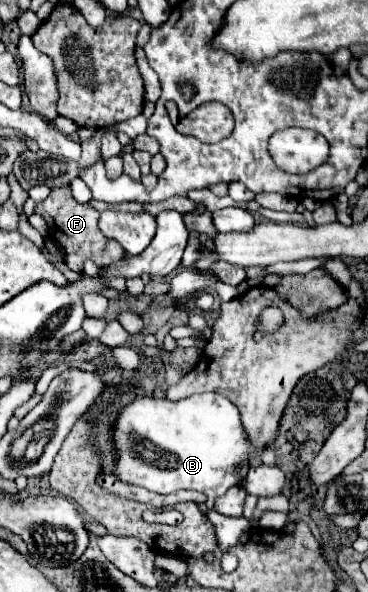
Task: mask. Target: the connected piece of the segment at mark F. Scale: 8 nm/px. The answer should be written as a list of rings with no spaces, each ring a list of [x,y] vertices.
[[[68,186],[52,188],[50,196],[46,200],[38,202],[36,214],[40,214],[48,222],[50,236],[66,250],[66,266],[70,270],[80,272],[86,258],[92,258],[98,266],[104,266],[110,260],[118,260],[120,258],[120,244],[116,240],[112,240],[112,238],[106,238],[98,230],[98,216],[100,216],[100,212],[96,212],[90,204],[76,202],[72,198]]]

